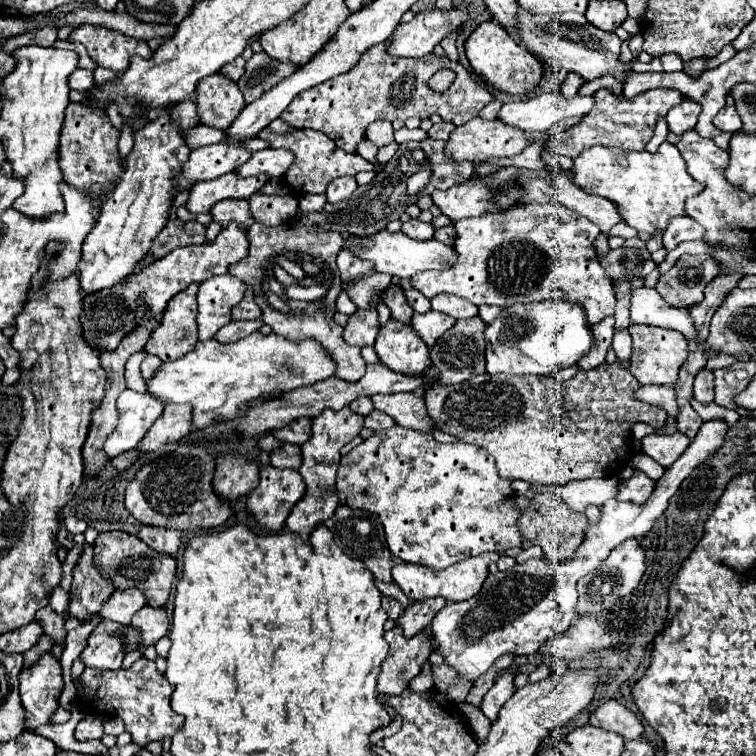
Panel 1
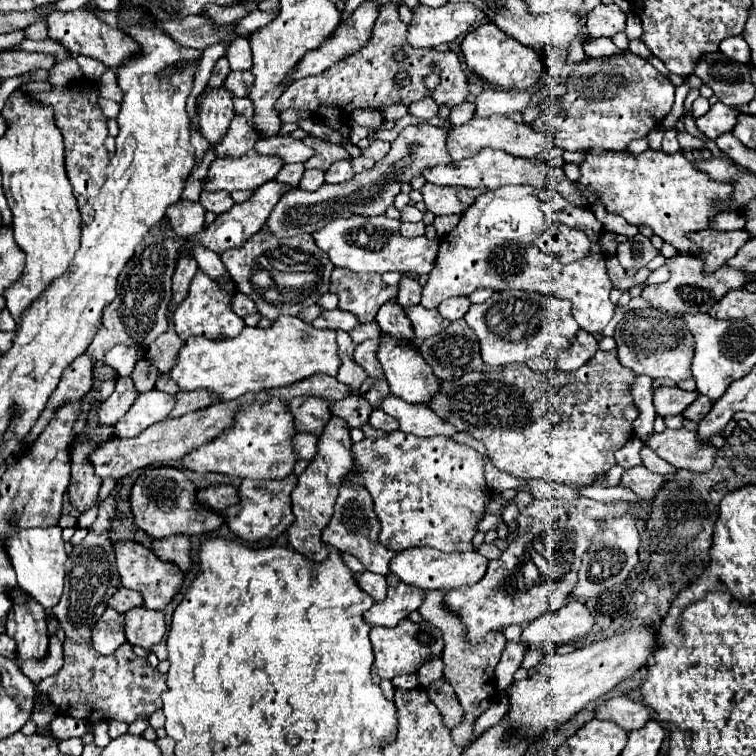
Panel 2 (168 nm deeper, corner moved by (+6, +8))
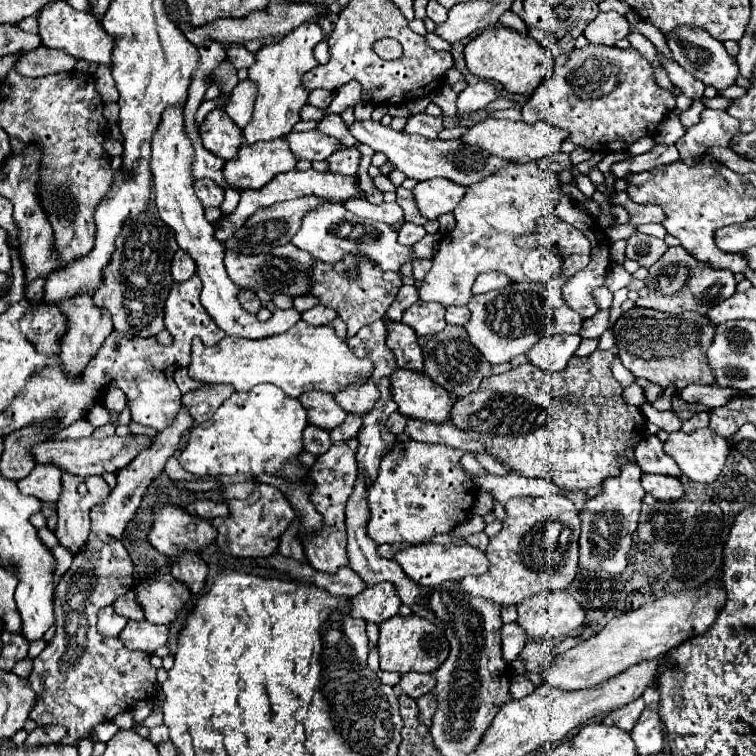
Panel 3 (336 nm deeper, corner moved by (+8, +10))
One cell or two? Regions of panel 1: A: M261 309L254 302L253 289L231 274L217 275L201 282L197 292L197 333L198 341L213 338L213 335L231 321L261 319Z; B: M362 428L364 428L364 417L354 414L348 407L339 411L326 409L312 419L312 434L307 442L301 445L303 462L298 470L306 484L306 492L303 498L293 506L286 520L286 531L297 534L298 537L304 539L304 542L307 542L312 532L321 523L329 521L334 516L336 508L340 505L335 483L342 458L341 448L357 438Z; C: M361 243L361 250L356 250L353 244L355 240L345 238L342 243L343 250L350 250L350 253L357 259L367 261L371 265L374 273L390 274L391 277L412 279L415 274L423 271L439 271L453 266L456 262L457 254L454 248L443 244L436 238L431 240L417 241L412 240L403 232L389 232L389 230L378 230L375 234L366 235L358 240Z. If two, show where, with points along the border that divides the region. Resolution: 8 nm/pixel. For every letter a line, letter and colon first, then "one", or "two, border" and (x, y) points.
A: two, border (247, 286), (242, 297), (231, 311), (232, 320)
B: one
C: one

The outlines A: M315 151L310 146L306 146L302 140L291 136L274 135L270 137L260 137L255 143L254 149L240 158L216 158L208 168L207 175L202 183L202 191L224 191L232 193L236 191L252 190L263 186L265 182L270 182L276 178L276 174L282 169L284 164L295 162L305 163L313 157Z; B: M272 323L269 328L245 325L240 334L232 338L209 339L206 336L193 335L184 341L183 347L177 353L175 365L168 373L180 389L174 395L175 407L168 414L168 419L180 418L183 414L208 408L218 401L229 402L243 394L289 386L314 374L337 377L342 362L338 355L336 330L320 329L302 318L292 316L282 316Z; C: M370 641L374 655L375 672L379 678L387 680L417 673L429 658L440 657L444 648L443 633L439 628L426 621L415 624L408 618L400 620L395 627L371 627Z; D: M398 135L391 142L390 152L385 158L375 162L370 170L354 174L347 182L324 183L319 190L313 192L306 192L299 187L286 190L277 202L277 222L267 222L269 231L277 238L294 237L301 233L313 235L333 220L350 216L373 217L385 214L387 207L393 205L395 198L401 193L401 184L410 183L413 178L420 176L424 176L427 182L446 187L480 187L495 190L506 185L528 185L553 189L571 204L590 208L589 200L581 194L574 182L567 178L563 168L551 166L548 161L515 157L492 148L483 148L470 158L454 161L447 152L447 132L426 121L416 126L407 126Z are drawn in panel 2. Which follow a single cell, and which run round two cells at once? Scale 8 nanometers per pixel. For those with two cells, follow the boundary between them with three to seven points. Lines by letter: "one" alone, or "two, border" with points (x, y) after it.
A: two, border (253, 149), (261, 154), (277, 156), (284, 163)
B: two, border (180, 390), (209, 389), (218, 400)
C: one
D: two, border (454, 162), (428, 167), (422, 173), (423, 175)

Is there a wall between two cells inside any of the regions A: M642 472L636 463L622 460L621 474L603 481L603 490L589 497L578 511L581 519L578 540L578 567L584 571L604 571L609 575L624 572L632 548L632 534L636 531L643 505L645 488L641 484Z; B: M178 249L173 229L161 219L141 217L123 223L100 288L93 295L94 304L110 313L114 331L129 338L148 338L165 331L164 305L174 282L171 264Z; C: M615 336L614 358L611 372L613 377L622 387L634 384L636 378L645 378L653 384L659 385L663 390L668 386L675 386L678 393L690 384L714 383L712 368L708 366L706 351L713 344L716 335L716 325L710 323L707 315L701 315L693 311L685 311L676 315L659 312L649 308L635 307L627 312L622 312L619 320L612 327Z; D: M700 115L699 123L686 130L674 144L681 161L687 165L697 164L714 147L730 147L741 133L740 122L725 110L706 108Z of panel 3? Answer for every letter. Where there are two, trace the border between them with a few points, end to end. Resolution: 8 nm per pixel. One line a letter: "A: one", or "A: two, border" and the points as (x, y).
A: one
B: one
C: two, border (615, 347), (617, 357), (631, 374), (636, 377)
D: one

